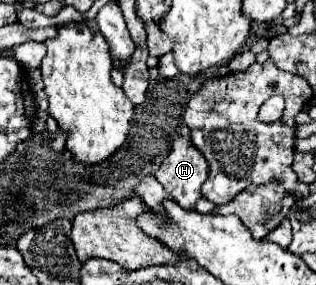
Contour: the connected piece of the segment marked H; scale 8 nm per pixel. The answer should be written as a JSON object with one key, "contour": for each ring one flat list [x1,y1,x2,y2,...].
{"contour":[[176,137,170,155,162,161,156,179,184,209,194,209,202,199,202,183,208,179,208,163,188,137]]}

